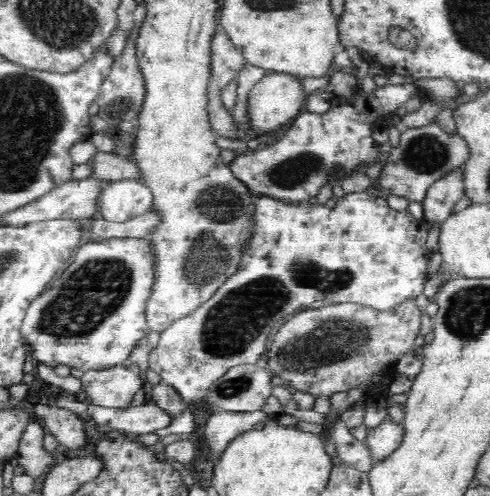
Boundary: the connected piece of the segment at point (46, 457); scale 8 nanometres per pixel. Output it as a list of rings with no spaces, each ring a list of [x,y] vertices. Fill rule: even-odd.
[[[22,433],[17,450],[17,461],[18,464],[24,467],[26,474],[37,480],[42,476],[43,472],[49,469],[49,465],[61,460],[64,455],[63,450],[60,450],[57,455],[47,454],[42,444],[34,443],[31,445],[29,440],[30,434],[24,438],[24,433]]]

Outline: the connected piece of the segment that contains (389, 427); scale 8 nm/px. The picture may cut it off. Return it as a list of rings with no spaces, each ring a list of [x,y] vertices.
[[[386,416],[378,426],[367,430],[363,442],[368,447],[374,461],[379,461],[396,450],[402,435],[402,426],[392,422],[389,416]]]

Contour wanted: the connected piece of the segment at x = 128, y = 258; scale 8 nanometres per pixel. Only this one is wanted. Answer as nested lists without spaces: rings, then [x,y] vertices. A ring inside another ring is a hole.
[[[104,237],[78,245],[72,263],[37,300],[30,303],[22,324],[22,336],[30,354],[49,367],[65,364],[70,368],[99,369],[122,363],[139,340],[151,331],[146,318],[149,294],[156,282],[156,251],[146,237]]]

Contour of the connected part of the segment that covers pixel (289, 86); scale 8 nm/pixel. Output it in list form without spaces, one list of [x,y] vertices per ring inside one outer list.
[[[265,71],[264,76],[250,88],[247,97],[246,107],[255,128],[254,136],[276,129],[292,118],[295,119],[304,112],[306,102],[306,88],[302,76],[288,72]]]

